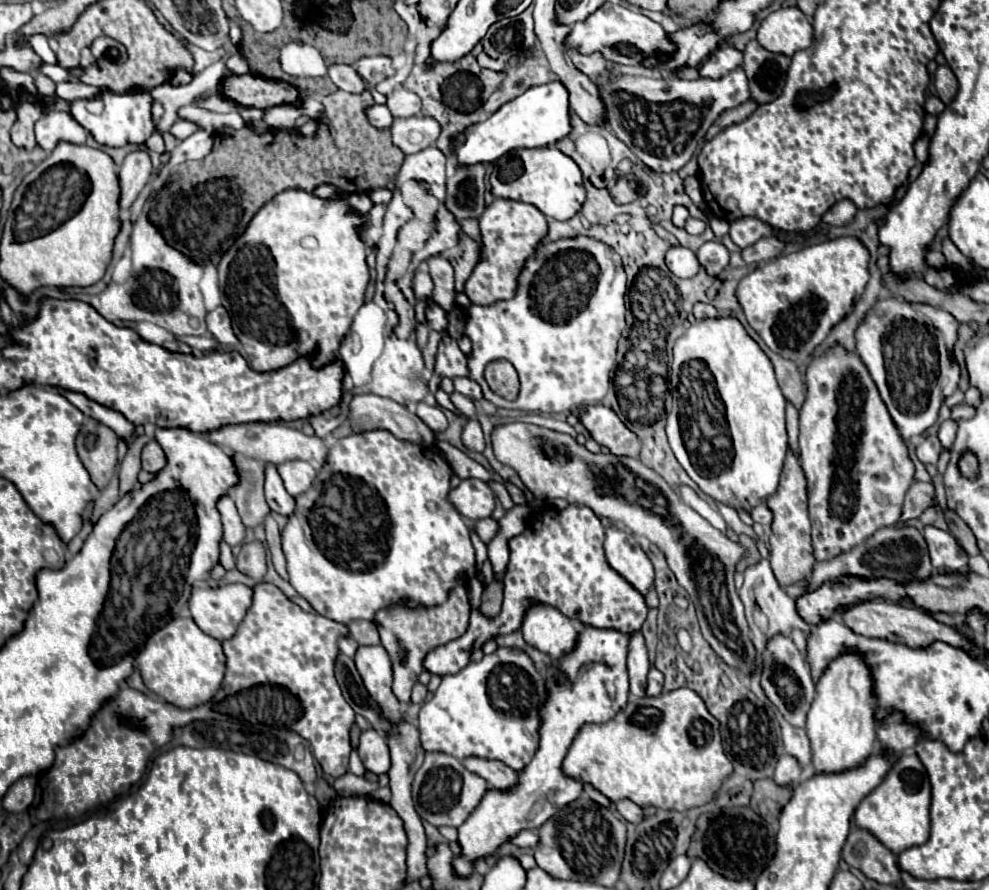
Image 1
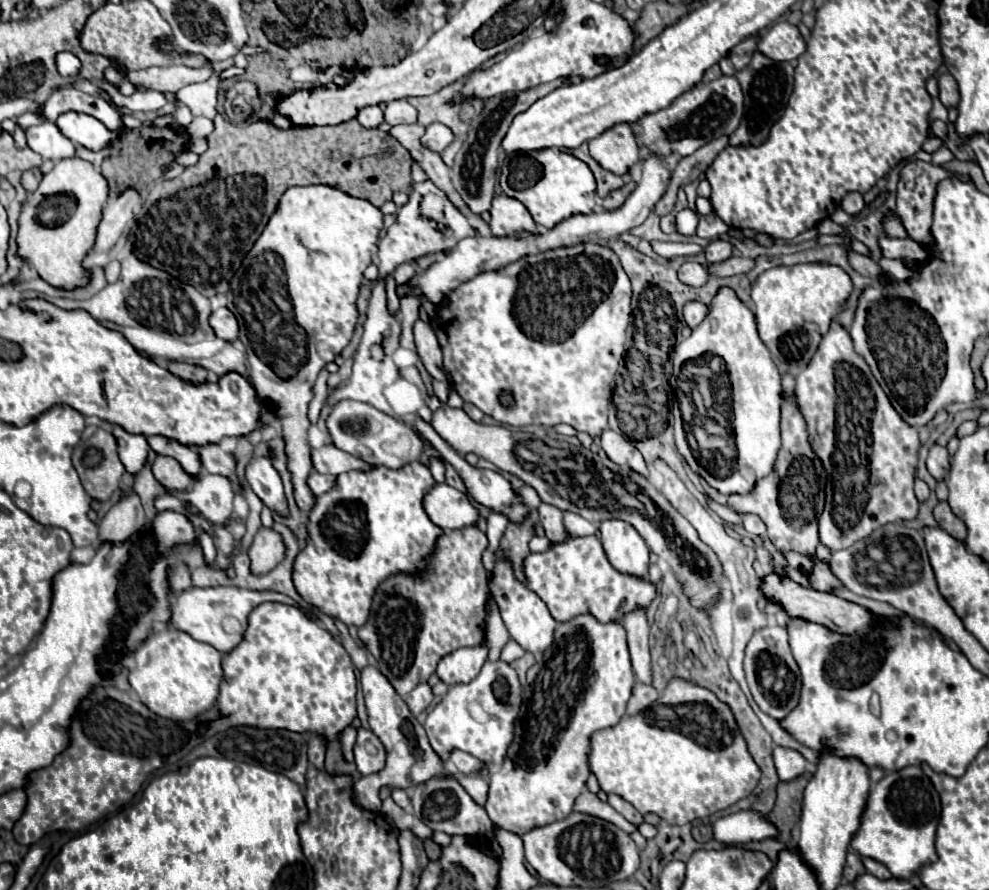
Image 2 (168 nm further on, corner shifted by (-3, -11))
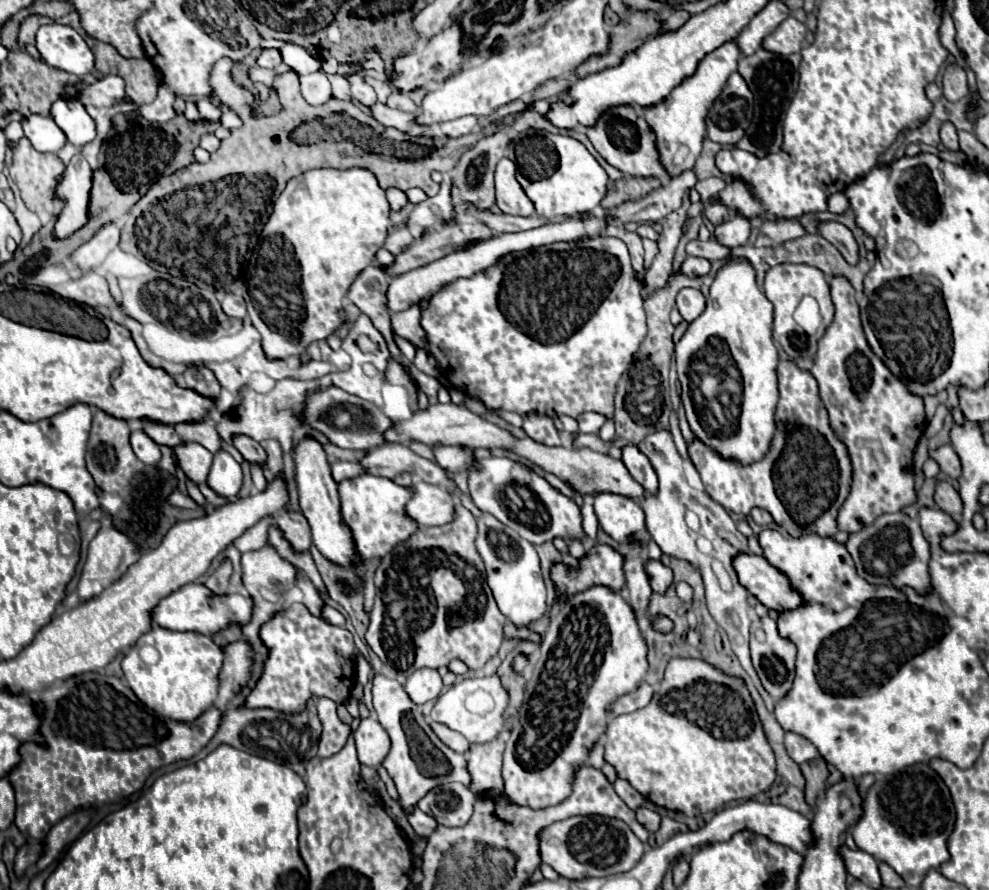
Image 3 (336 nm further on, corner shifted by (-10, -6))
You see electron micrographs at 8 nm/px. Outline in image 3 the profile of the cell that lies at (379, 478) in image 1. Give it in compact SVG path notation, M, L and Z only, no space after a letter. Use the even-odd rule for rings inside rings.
M362 474L352 480L342 480L340 486L340 502L342 502L342 518L352 528L354 534L354 550L360 558L358 564L354 564L354 572L362 576L366 572L366 562L372 556L386 556L398 542L404 542L418 524L406 516L406 502L412 496L410 488L398 486L388 478Z

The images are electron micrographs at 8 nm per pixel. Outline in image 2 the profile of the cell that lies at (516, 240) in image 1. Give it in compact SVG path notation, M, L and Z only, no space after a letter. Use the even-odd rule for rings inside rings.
M499 195L493 199L493 207L489 209L491 213L491 235L493 237L513 237L521 231L527 231L531 235L539 235L539 229L525 209L525 205L517 199L511 199L507 195Z

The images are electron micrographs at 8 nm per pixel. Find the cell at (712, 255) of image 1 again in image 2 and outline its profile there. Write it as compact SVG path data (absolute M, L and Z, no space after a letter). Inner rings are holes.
M711 241L707 247L705 247L705 257L709 263L721 263L721 261L727 261L731 257L731 243L729 241Z

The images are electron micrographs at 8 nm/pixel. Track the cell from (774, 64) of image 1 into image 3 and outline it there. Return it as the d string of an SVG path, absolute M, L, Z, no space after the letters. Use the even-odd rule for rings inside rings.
M760 48L752 56L742 56L738 60L738 74L746 80L748 88L752 90L756 98L754 108L754 120L750 128L746 130L746 136L736 144L740 150L746 150L754 154L756 158L764 158L772 152L778 152L782 146L782 122L788 110L788 104L792 102L792 96L798 88L798 66L802 56L790 54L790 56L778 56L774 52L768 52Z

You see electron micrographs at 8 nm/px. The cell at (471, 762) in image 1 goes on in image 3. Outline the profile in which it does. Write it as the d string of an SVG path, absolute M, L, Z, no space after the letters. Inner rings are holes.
M430 722L430 728L436 732L436 736L446 744L446 746L450 746L452 750L456 750L456 752L460 752L460 754L464 754L466 750L468 750L468 746L470 746L470 742L464 738L464 736L460 736L460 732L454 732L454 730L450 730L446 724L436 724L436 722Z

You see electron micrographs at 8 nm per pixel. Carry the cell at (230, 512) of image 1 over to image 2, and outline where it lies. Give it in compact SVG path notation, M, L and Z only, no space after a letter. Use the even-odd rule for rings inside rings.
M203 475L187 490L167 489L167 494L197 507L199 515L211 521L215 527L225 527L229 515L233 513L233 487L227 477Z

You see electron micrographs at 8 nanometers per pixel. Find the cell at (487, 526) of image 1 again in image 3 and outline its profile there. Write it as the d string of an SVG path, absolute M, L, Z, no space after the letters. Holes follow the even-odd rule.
M458 500L454 508L456 518L452 522L442 526L418 526L404 544L398 544L382 558L376 570L376 598L370 612L366 642L378 654L384 664L384 672L390 676L408 678L418 668L448 666L454 658L462 660L472 670L480 670L492 656L496 656L504 640L506 616L496 606L486 584L484 564L474 548L476 518Z

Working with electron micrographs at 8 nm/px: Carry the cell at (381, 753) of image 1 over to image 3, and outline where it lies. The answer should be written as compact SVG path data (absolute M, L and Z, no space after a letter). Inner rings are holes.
M372 718L360 720L360 726L354 730L354 742L358 750L360 764L376 768L386 754L390 752L390 738L380 722Z

